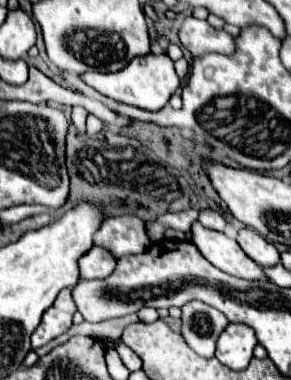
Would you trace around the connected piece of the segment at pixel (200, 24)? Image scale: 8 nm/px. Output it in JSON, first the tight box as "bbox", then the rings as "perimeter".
{"bbox":[179,16,235,56],"perimeter":[[[187,16],[183,20],[183,26],[179,30],[179,42],[195,56],[205,52],[231,54],[235,46],[231,34],[227,34],[225,30],[215,30],[207,24],[207,20],[197,20],[193,16]]]}

